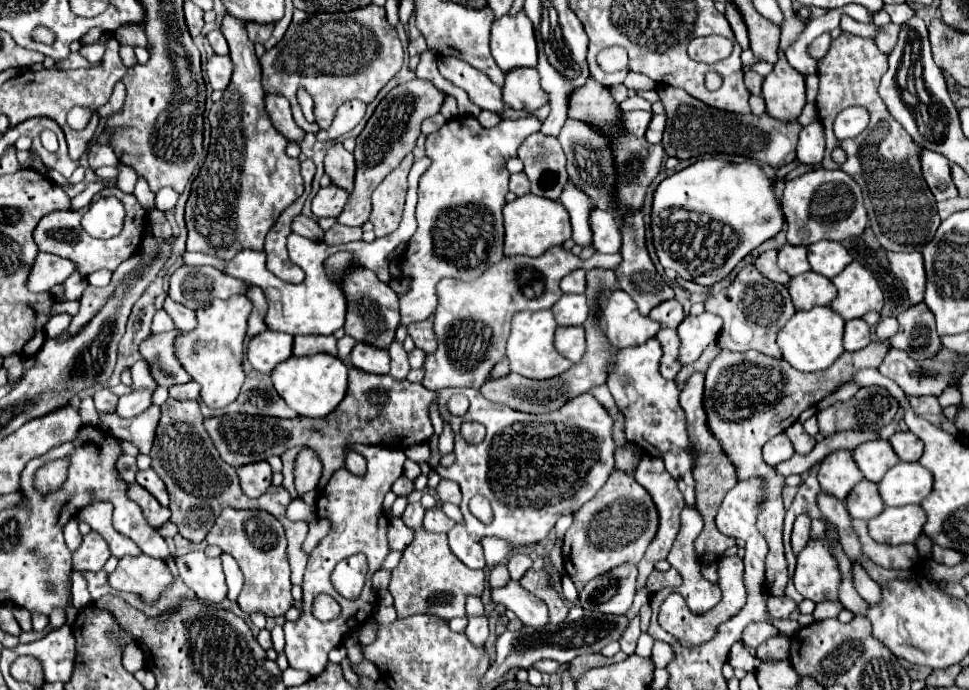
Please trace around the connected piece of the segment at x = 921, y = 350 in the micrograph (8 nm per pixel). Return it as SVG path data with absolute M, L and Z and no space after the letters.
M918 303L898 315L900 331L890 339L890 347L906 351L912 359L932 359L942 343L936 333L934 315L924 303Z

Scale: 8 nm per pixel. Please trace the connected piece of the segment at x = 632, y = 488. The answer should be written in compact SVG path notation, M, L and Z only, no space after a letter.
M614 471L602 491L598 491L598 495L590 499L590 503L582 505L582 509L576 511L574 523L566 531L562 546L566 573L572 577L576 589L582 591L582 587L590 579L626 561L638 563L646 553L646 547L654 539L656 531L658 511L648 491L638 485L632 475Z

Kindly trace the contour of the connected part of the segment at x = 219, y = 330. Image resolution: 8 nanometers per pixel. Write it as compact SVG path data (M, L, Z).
M234 295L226 301L214 299L206 307L198 309L198 327L190 333L180 333L176 339L176 355L186 371L190 371L192 379L200 383L200 399L208 407L226 407L230 405L244 383L244 337L246 337L246 321L252 311L252 303L246 295Z

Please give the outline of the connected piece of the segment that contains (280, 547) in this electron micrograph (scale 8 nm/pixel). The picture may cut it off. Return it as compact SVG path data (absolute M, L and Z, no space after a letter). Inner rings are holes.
M224 509L206 535L206 543L218 545L224 553L232 555L244 573L244 589L238 597L238 605L242 611L252 613L262 611L268 617L284 615L292 605L294 599L290 595L290 565L286 559L286 535L282 523L274 519L274 515L266 511L238 511L238 509Z

